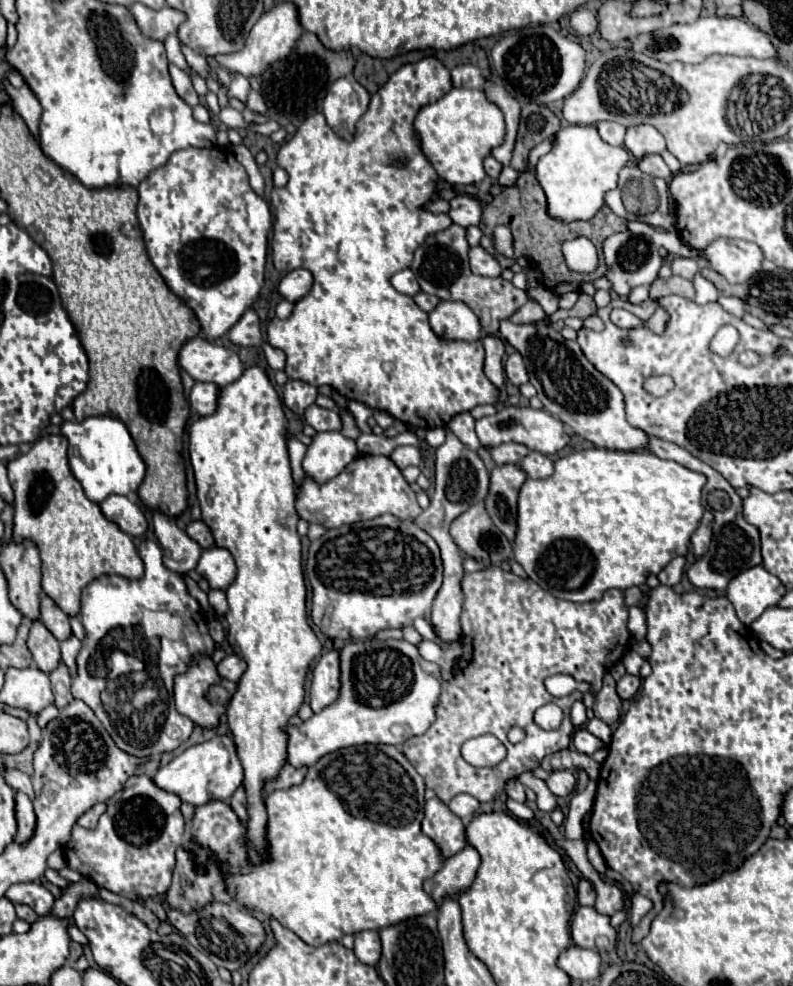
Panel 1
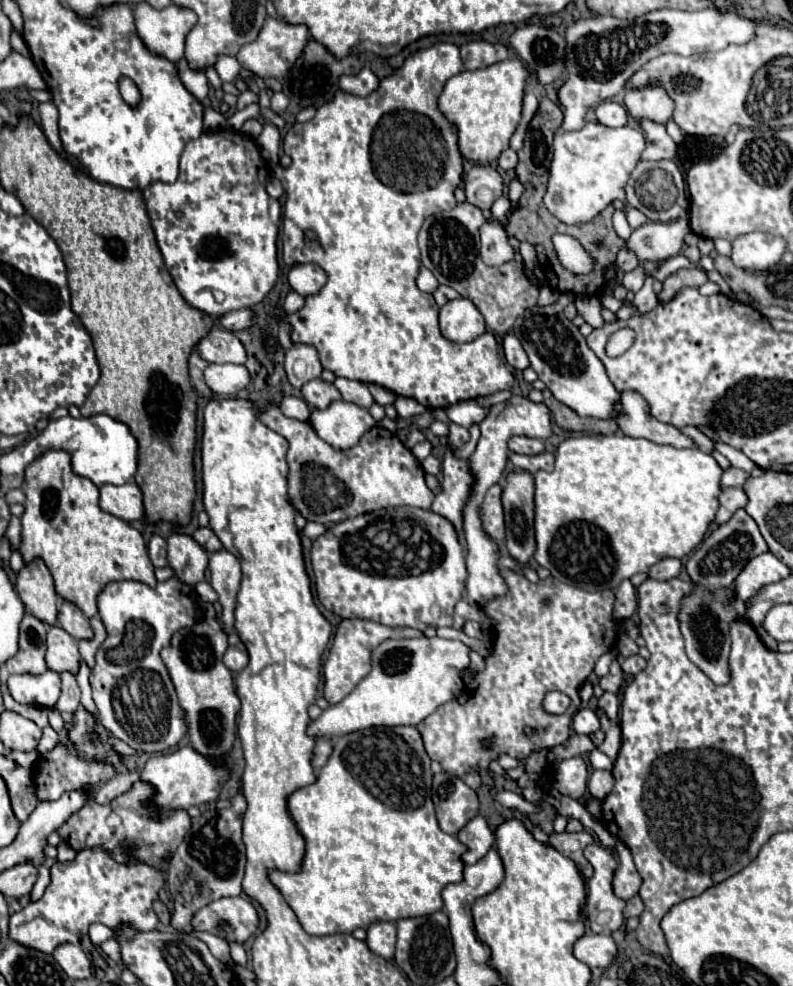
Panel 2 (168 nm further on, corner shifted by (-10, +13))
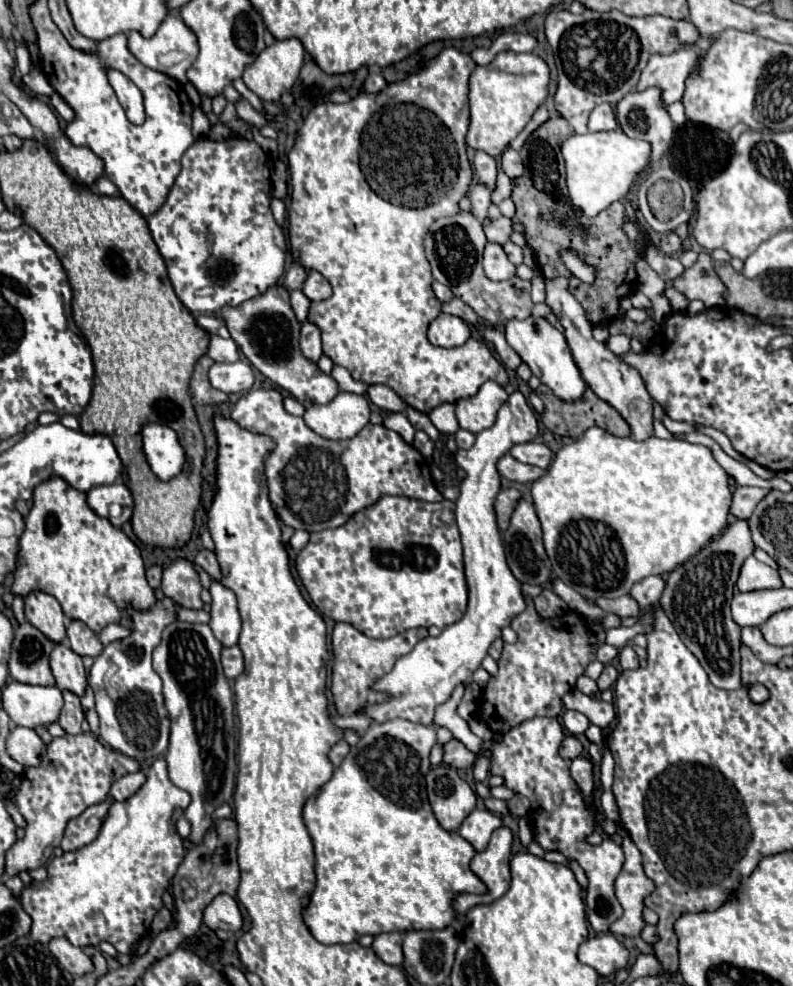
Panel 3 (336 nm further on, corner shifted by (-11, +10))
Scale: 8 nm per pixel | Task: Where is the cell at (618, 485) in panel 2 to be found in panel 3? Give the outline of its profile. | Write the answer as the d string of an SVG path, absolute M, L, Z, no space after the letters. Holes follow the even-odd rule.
M591 427L587 429L579 439L571 441L569 445L563 445L553 463L547 469L547 475L537 479L531 487L531 495L533 495L533 505L537 511L537 517L541 521L543 527L543 543L545 543L545 551L547 557L551 561L551 571L555 577L559 577L565 585L573 587L579 595L587 597L587 599L599 599L599 597L621 597L627 595L629 589L633 587L635 581L647 577L647 575L663 575L663 573L671 573L675 567L683 565L689 557L693 557L701 547L705 547L711 537L719 535L725 525L727 525L727 515L729 515L729 505L731 505L731 491L729 491L729 483L727 483L727 473L723 471L723 467L713 459L711 451L703 445L693 445L687 441L679 441L679 439L659 439L659 437L649 437L645 441L635 441L631 437L615 437L605 429L599 427Z

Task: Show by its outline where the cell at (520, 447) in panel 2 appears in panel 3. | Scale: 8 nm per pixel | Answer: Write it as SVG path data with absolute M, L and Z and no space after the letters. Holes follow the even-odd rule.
M537 441L531 443L521 443L521 445L513 445L509 451L517 461L521 463L529 463L529 465L537 465L541 469L547 469L551 463L551 451Z

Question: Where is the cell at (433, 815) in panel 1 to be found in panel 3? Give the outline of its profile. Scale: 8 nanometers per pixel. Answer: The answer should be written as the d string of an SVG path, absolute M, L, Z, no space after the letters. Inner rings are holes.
M437 765L427 773L427 795L439 825L457 831L461 821L475 809L473 789L447 765Z

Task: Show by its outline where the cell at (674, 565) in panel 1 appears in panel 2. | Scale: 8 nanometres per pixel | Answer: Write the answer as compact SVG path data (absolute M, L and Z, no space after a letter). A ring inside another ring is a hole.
M664 558L664 560L660 560L658 564L654 564L654 566L648 570L648 578L664 582L664 580L676 578L676 576L680 574L680 568L682 568L680 560L676 560L676 558Z

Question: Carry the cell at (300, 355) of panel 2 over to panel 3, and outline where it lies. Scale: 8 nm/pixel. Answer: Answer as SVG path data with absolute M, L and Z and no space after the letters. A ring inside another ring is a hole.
M305 321L301 325L301 337L299 337L299 345L301 345L301 351L303 351L303 357L317 363L319 357L323 355L321 353L321 333L317 329L315 323L311 321Z

